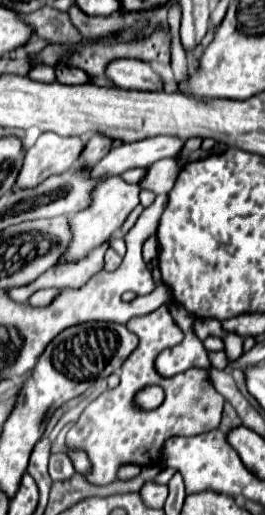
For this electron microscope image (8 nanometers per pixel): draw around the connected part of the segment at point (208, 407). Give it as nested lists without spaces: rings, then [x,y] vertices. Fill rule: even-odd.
[[[167,307],[127,321],[127,329],[139,335],[139,349],[121,367],[121,383],[115,389],[105,389],[95,401],[91,401],[81,413],[79,421],[67,433],[67,445],[85,449],[89,453],[91,471],[85,479],[95,485],[113,483],[121,465],[151,467],[163,461],[163,447],[167,437],[191,437],[207,433],[219,427],[225,399],[213,389],[207,369],[187,369],[169,379],[155,371],[155,357],[165,349],[183,341],[183,331],[175,325]],[[147,385],[159,385],[165,391],[165,401],[153,411],[139,411],[133,405],[133,397]],[[159,451],[159,457],[157,457]]]

